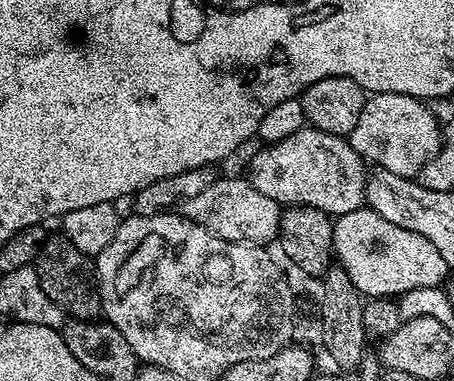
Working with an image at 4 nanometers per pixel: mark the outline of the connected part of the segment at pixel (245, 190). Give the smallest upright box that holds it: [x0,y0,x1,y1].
[186,178,281,246]

